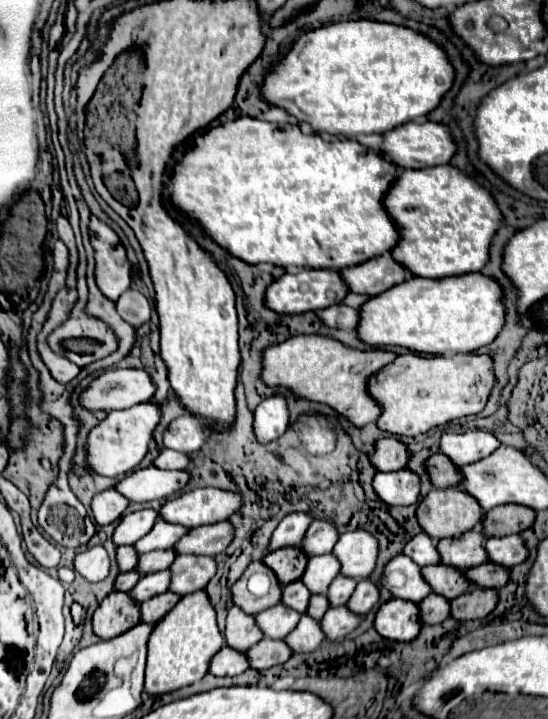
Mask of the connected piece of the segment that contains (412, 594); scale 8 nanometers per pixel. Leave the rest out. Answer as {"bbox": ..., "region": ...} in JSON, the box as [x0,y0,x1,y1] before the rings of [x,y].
{"bbox":[381,555,431,603],"region":[[[397,555],[387,563],[381,577],[381,585],[385,585],[393,593],[393,597],[415,603],[431,595],[431,585],[423,581],[421,567],[415,565],[407,555]]]}

